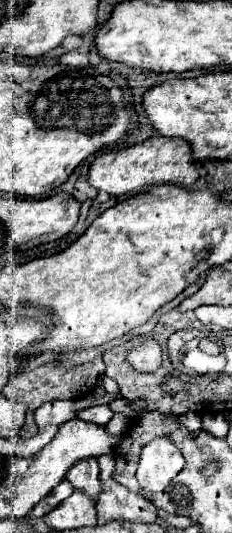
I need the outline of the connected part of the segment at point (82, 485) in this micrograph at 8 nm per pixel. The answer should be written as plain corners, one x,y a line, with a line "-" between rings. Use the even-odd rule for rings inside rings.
89,458
89,462
77,462
73,470
65,476
75,490
81,490
85,496
89,496
93,502
97,502
101,494
101,480
99,480
99,464
95,458

